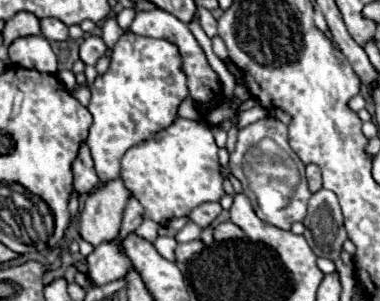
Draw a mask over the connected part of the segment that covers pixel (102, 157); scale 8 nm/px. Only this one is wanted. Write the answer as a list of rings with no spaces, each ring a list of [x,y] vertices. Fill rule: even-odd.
[[[124,31],[112,49],[106,75],[96,77],[92,85],[92,99],[88,105],[94,121],[86,143],[92,151],[98,179],[102,183],[118,179],[122,155],[160,129],[166,129],[176,119],[178,105],[184,97],[188,97],[188,85],[182,73],[178,47],[166,39],[140,37]]]

